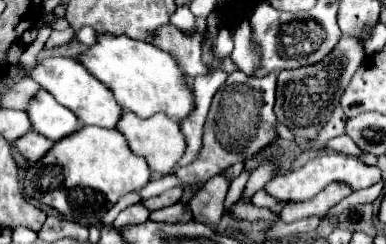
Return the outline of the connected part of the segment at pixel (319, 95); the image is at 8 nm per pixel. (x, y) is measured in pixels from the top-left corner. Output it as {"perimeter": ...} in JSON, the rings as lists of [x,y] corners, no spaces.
{"perimeter":[[[342,36],[340,42],[334,46],[332,54],[328,54],[328,58],[322,58],[320,62],[312,66],[280,72],[278,88],[276,88],[276,108],[274,108],[278,122],[288,126],[290,130],[324,124],[326,118],[332,116],[334,108],[340,104],[340,96],[344,94],[350,78],[358,70],[364,56],[366,54],[364,54],[364,46],[360,38]]]}

